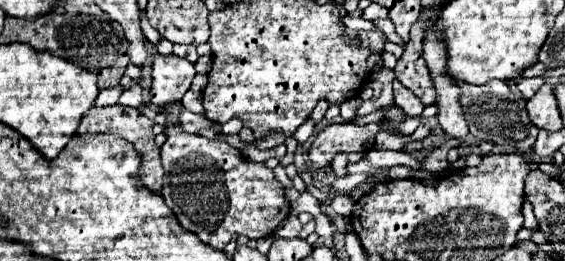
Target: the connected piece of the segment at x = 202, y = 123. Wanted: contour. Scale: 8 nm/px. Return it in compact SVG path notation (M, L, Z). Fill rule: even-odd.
M182 108L180 110L180 126L184 128L184 132L196 134L196 130L200 130L200 128L210 128L212 122L202 114L192 114L190 110Z

